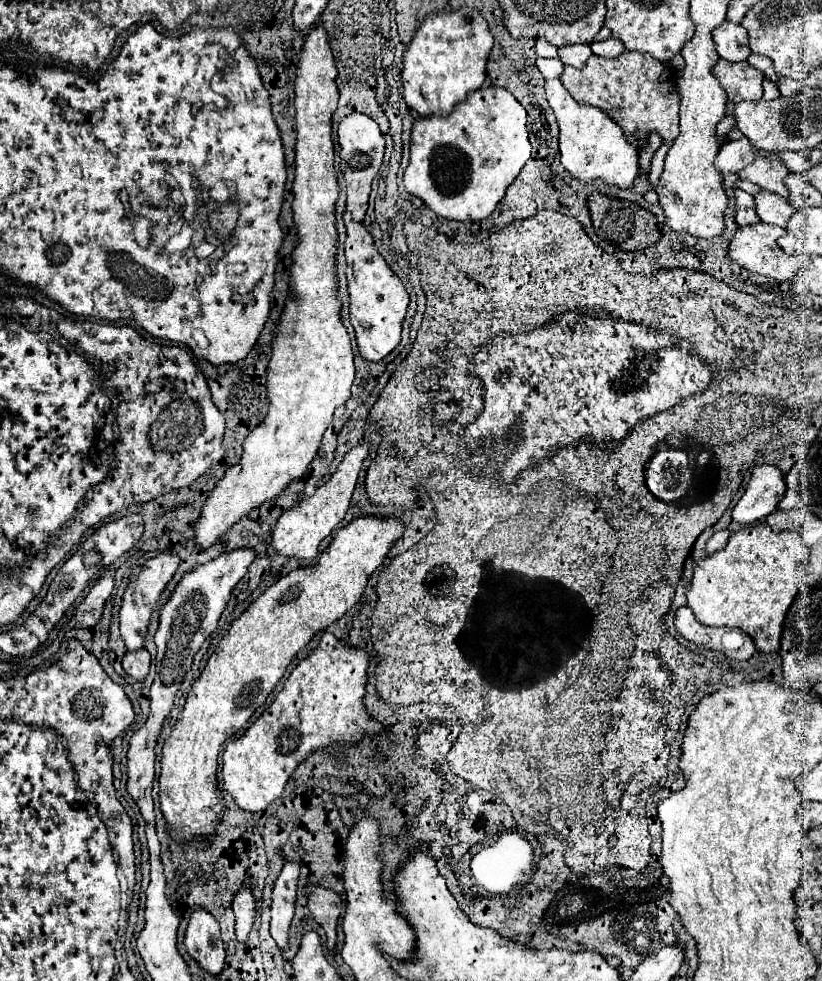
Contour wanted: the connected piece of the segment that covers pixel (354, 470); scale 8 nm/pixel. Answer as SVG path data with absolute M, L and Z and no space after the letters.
M367 445L361 447L353 447L345 459L339 463L337 471L329 477L327 483L323 483L313 495L303 497L295 507L283 511L283 515L277 519L277 525L273 527L273 549L279 555L285 557L297 557L297 559L305 559L305 561L313 561L317 557L317 547L319 543L331 535L331 531L337 527L337 523L345 517L349 503L351 503L351 495L355 491L357 485L357 477L359 471L363 467L363 461L367 457Z

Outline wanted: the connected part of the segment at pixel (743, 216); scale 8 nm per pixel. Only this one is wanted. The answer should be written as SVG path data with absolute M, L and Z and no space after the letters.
M735 189L735 221L737 221L737 225L759 221L759 217L755 215L753 195L749 195L741 189Z

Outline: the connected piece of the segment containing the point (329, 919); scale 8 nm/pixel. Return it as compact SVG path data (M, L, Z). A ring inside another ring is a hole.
M315 887L307 899L307 907L309 911L313 913L315 921L325 929L325 935L327 935L327 949L333 951L335 949L335 929L337 929L337 921L339 921L339 915L343 911L343 901L341 897L331 891L331 889L325 889L325 887Z

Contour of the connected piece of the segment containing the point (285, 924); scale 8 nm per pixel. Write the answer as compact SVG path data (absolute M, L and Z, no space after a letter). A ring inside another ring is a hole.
M285 861L281 875L273 885L271 897L271 937L281 949L287 947L287 933L295 913L295 895L297 895L297 877L299 863Z

